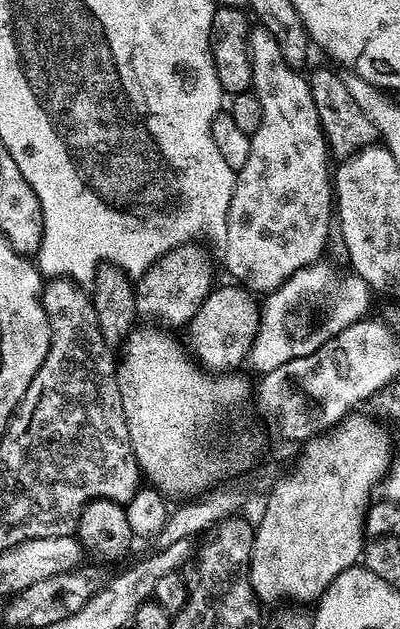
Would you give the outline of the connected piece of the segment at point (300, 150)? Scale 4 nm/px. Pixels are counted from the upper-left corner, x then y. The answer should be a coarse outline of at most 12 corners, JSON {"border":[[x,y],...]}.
{"border":[[250,31],[263,124],[225,270],[254,295],[322,261],[331,151],[308,79]]}

